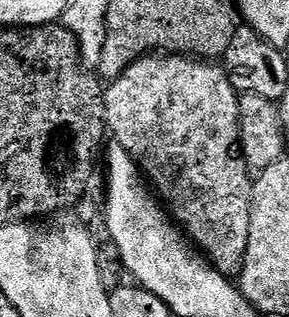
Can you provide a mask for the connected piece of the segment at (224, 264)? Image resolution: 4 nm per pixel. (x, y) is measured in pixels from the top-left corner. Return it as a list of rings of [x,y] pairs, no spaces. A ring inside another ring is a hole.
[[[148,55],[135,61],[120,77],[106,86],[103,94],[105,99],[105,115],[110,136],[118,145],[129,151],[131,158],[139,164],[144,178],[153,186],[154,192],[165,202],[172,218],[188,238],[205,254],[208,261],[214,265],[221,275],[235,279],[243,270],[245,251],[249,247],[249,215],[251,214],[251,186],[253,184],[252,170],[247,168],[243,158],[243,144],[239,138],[239,98],[231,77],[222,64],[211,59],[200,59],[190,55]]]

